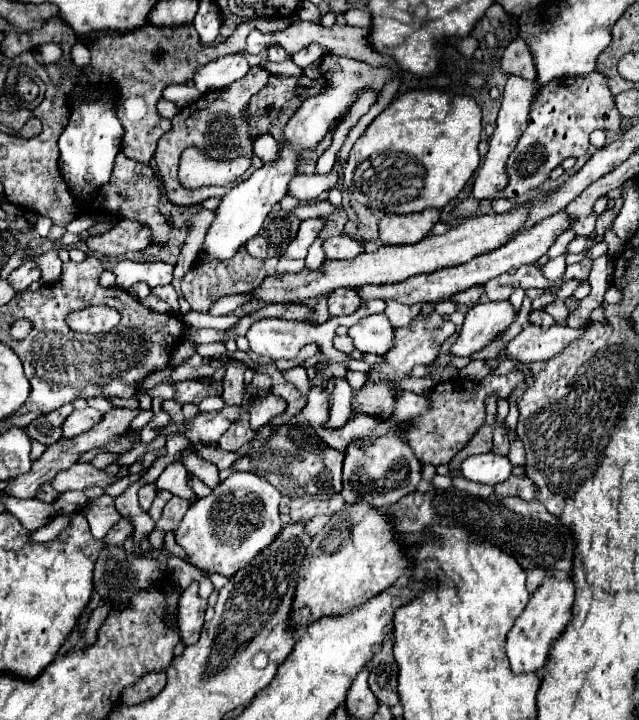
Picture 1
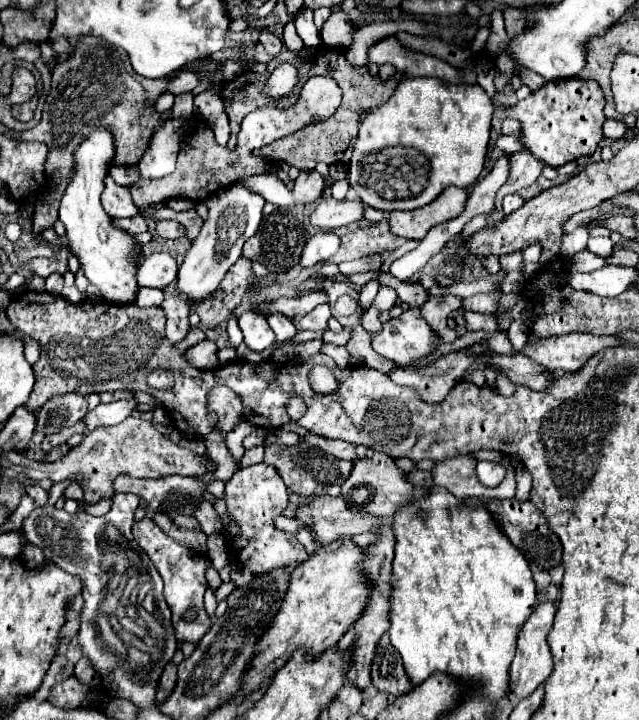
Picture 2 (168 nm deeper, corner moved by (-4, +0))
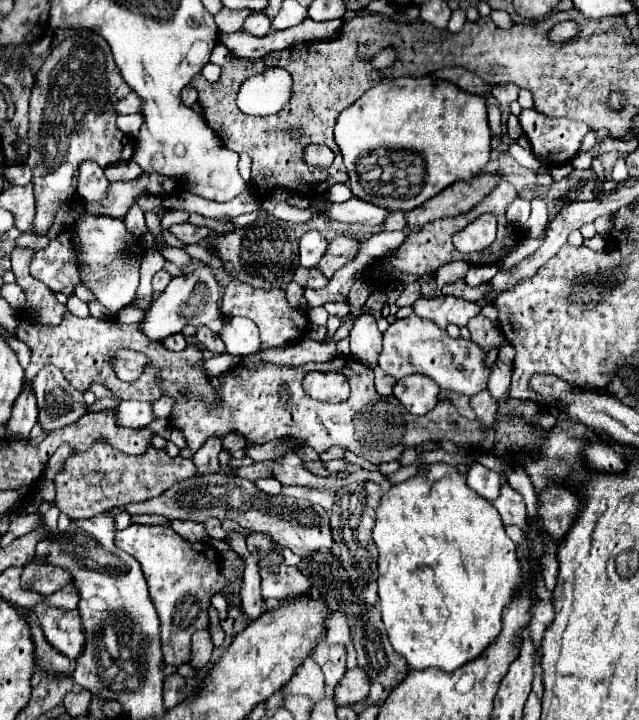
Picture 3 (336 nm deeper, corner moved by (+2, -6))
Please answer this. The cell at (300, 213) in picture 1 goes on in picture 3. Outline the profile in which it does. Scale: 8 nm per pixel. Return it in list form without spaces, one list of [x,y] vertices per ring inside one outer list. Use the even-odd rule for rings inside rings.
[[[392,212],[386,216],[386,220],[382,222],[382,228],[386,232],[392,232],[392,230],[404,230],[406,222],[404,222],[404,214],[402,212]]]

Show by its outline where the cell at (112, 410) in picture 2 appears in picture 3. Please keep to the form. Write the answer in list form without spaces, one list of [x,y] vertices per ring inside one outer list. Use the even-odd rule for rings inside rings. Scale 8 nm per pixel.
[[[138,400],[120,402],[116,408],[116,420],[120,426],[126,428],[144,428],[154,420],[152,406],[148,402],[138,402]]]

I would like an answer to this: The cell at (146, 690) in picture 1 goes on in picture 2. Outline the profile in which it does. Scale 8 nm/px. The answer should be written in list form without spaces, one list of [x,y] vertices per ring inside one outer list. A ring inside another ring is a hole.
[[[170,662],[170,664],[164,668],[164,672],[162,672],[162,676],[160,676],[158,690],[156,690],[156,700],[158,700],[160,704],[166,700],[168,694],[172,694],[174,686],[176,686],[176,678],[178,678],[178,674],[176,674],[176,664]]]

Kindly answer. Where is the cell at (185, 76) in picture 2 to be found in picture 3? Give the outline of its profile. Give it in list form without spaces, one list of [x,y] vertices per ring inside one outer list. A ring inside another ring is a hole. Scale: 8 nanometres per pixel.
[[[130,92],[126,98],[122,98],[118,104],[116,104],[116,112],[118,114],[132,114],[132,112],[140,112],[142,110],[142,98],[138,98],[136,92]]]

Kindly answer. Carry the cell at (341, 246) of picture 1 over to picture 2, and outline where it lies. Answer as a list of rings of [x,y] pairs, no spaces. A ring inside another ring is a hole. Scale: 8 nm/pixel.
[[[316,232],[308,240],[308,244],[304,246],[300,264],[302,266],[314,266],[314,264],[334,256],[338,248],[340,248],[340,238],[336,234],[332,234],[332,232]]]

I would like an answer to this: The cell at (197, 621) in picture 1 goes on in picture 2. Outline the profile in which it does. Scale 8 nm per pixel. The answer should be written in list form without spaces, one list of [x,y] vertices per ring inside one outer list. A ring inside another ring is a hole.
[[[144,518],[140,522],[134,522],[132,528],[134,542],[148,554],[148,558],[154,562],[156,570],[160,572],[164,580],[164,596],[166,604],[172,610],[172,626],[176,632],[176,640],[180,642],[198,642],[210,626],[210,618],[204,610],[204,592],[206,592],[206,568],[210,566],[208,558],[196,550],[190,550],[182,544],[178,544],[174,538],[162,532],[162,528],[150,520]]]

